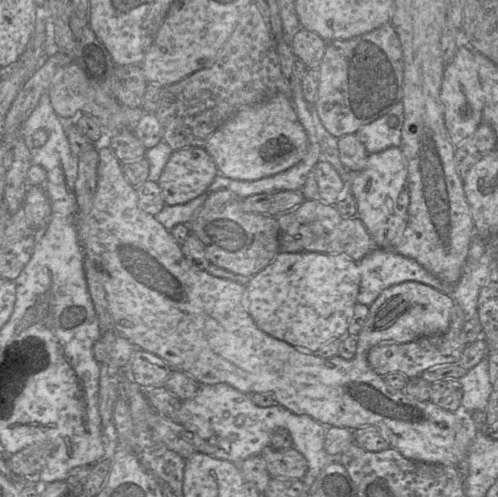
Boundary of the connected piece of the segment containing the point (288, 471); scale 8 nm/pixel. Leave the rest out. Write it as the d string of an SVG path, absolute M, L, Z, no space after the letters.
M270 445L259 454L265 461L271 478L303 479L308 463L294 447L285 450L274 450Z

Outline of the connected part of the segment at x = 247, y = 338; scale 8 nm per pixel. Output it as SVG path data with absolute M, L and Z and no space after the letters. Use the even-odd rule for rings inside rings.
M103 142L98 147L98 152L99 152L99 163L98 163L98 167L97 167L97 188L96 188L96 192L94 195L94 199L93 199L92 209L91 209L89 215L86 215L85 217L79 217L79 210L78 210L77 230L78 230L80 245L82 247L82 250L84 253L84 259L85 258L90 259L94 263L94 266L97 269L97 271L99 272L101 283L102 283L104 291L105 291L105 296L106 296L106 300L107 300L107 304L108 304L108 311L109 311L109 314L110 314L112 321L113 321L113 330L115 332L117 332L119 335L121 335L124 338L126 338L127 340L129 340L136 348L153 353L153 354L157 355L158 357L162 358L173 370L180 370L180 371L186 373L187 375L192 377L199 385L214 385L214 384L218 384L218 383L226 383L244 394L252 394L252 393L271 394L274 397L276 404L279 404L279 405L285 407L286 409L288 409L289 411L291 411L294 414L308 415L311 418L318 421L319 423L321 423L322 425L324 425L326 427L326 429L328 427L336 426L336 427L342 427L342 428L348 428L348 429L354 430L354 429L364 427L364 426L373 426L373 427L376 427L382 433L382 435L388 441L390 447L398 450L406 458L418 460L418 461L423 461L423 462L454 465L454 466L458 467L458 469L459 469L459 465L462 463L462 458L461 458L461 450L460 450L459 446L456 445L456 443L455 443L457 411L451 412L451 411L442 409L439 406L437 406L436 404L434 404L431 400L420 401L420 400L410 397L403 390L397 390L397 389L389 387L385 383L384 378L382 376L376 374L372 370L372 368L370 367L368 360L367 360L368 352L373 346L380 345L380 344L406 343L406 342L413 341L419 337L434 335L434 334L443 333L443 332L447 331L449 324L450 324L450 312L451 312L451 309L455 303L451 296L437 290L436 288L434 288L430 285L426 285L426 284L423 284L420 282L415 282L415 281L405 281L405 282L393 285L393 286L383 290L381 292L381 294L377 297L377 299L369 306L369 314L366 318L366 321L365 321L361 331L357 335L357 350L356 350L355 356L352 359L346 360L346 359L340 357L339 355L336 355L336 356L333 356L330 358L322 358L322 357L319 357L313 353L304 353L302 351L302 349L297 349L296 347L293 347L292 345L288 344L287 342L285 342L283 340L280 340L280 339L270 336L269 334L262 331L255 324L254 320L252 319L252 317L250 316L250 314L248 313L247 308L246 308L245 285L242 285L239 282L236 282L236 281L233 281L230 279L224 279L224 278L218 278L218 277L212 276L206 270L200 270L200 269L196 268L195 266L191 265L186 260L185 256L182 253L180 245L175 241L175 239L171 235L170 231L167 230L161 223L159 223L158 220L155 218L155 216L150 215L141 209L141 207L139 206L136 187L131 185L129 183L129 181L127 180L127 178L125 177L125 175L122 171L122 168L121 168L121 162L115 157L112 150L107 145L105 145Z

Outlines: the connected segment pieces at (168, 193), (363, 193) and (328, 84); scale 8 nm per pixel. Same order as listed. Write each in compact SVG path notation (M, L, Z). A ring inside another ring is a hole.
M204 147L173 151L157 182L165 205L184 204L198 197L217 173L217 166Z
M390 147L367 156L361 171L351 172L348 190L356 200L357 217L378 248L393 249L406 220L410 203L405 160L400 147Z
M391 23L348 40L327 42L318 70L319 85L314 105L325 129L336 138L355 134L402 100L402 48Z

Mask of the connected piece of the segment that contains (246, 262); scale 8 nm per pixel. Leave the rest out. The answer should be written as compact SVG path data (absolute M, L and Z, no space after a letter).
M219 189L212 192L190 222L189 229L202 242L210 264L235 274L252 277L264 269L280 252L279 224L277 216L245 212L242 209L242 200L229 189Z

